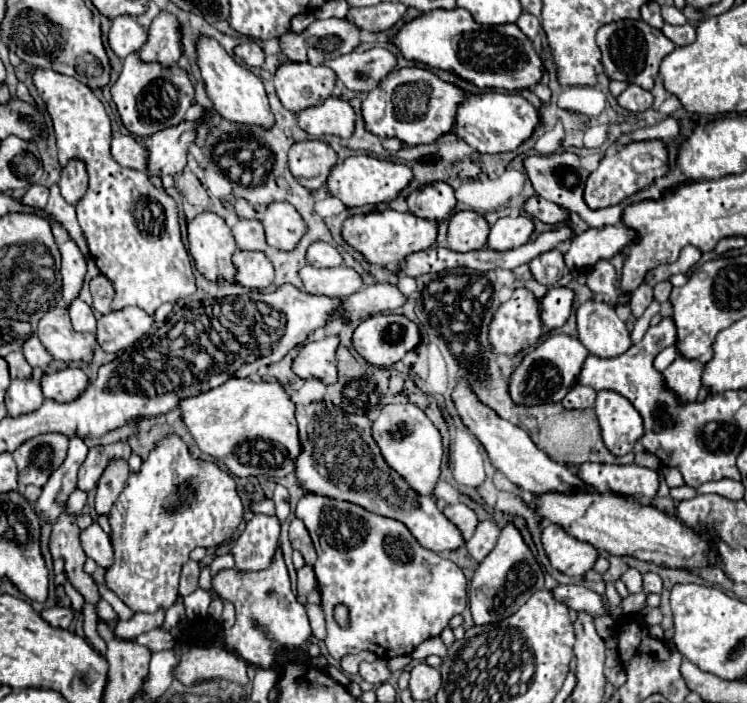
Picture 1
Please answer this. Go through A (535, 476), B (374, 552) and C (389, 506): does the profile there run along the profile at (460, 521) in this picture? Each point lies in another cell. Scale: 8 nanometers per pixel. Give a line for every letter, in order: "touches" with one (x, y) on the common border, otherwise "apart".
A: apart
B: apart
C: touches (454, 525)

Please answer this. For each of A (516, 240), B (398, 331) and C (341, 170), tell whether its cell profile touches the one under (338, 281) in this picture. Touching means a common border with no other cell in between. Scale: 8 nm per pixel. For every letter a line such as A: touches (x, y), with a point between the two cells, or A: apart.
A: apart
B: apart
C: apart

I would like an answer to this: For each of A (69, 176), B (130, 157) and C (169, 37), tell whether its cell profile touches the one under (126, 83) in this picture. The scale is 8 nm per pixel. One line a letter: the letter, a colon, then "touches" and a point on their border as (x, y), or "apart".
A: apart
B: touches (134, 136)
C: touches (154, 61)

